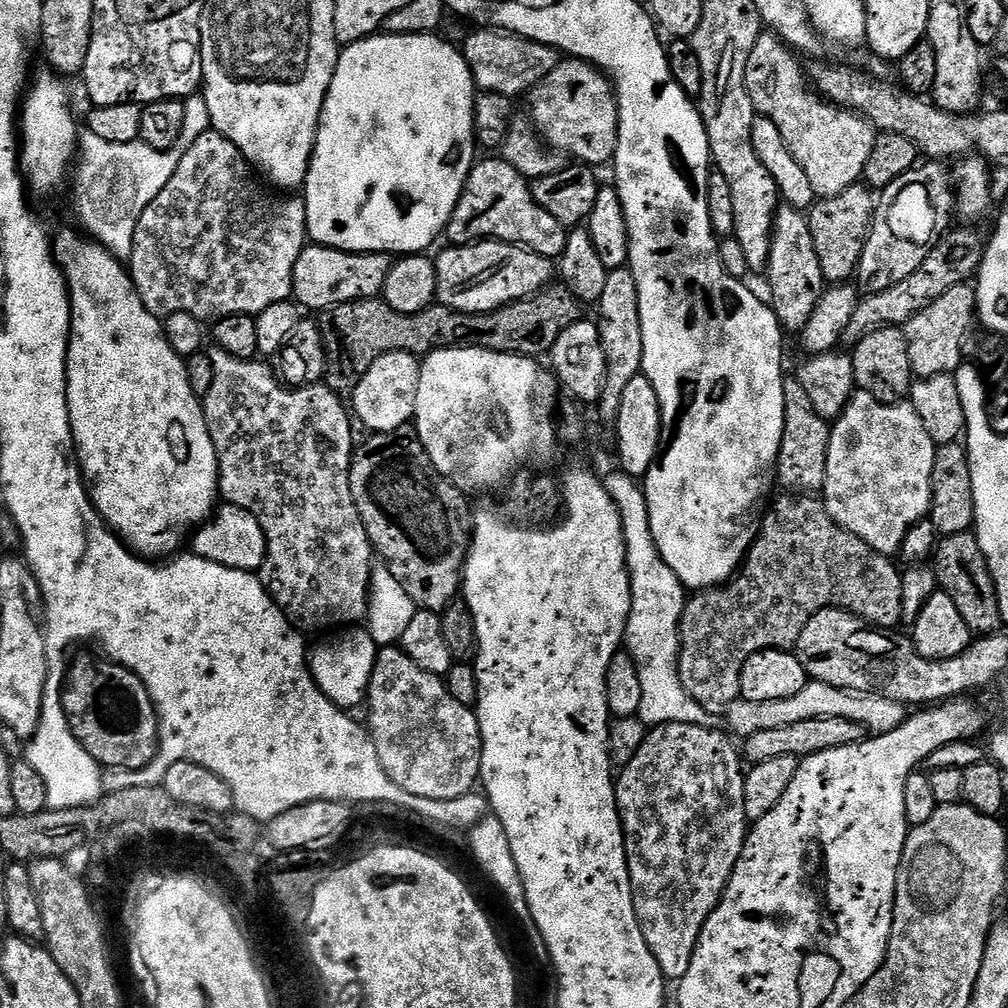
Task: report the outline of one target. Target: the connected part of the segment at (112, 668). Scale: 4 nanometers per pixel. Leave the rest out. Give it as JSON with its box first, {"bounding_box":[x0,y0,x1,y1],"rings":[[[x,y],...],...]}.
{"bounding_box":[62,656,160,771],"rings":[[[84,656],[81,660],[74,661],[73,664],[71,661],[70,667],[67,669],[66,683],[62,688],[62,699],[68,725],[74,738],[78,738],[80,745],[96,759],[97,764],[108,770],[138,771],[156,757],[156,749],[160,746],[160,722],[156,703],[135,672],[107,658],[99,659]]]}

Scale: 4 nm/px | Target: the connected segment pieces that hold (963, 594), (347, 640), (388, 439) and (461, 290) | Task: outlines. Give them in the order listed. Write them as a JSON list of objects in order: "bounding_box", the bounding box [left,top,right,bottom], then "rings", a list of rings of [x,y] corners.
[{"bounding_box":[934,530,1002,637],"rings":[[[969,530],[962,534],[943,537],[935,547],[934,567],[939,591],[946,593],[954,602],[954,606],[958,606],[962,622],[966,622],[973,634],[981,637],[1001,631],[1002,621],[998,610],[996,587],[975,531]]]},{"bounding_box":[310,626,378,710],"rings":[[[352,626],[329,636],[332,637],[322,641],[316,649],[313,647],[310,652],[310,671],[314,682],[338,708],[353,710],[359,704],[361,707],[368,698],[378,645],[364,626]]]},{"bounding_box":[350,426,471,613],"rings":[[[405,426],[391,435],[371,433],[352,453],[350,486],[375,555],[405,588],[417,609],[439,613],[453,603],[462,588],[464,560],[471,543],[470,512],[468,516],[468,504],[460,497],[461,489],[447,476],[440,475],[430,462],[415,427]]]},{"bounding_box":[435,240,554,314],"rings":[[[485,240],[474,244],[448,246],[445,249],[441,256],[435,257],[438,278],[436,300],[445,308],[453,308],[466,314],[479,312],[487,314],[496,308],[505,308],[515,300],[525,300],[527,296],[534,296],[537,292],[544,291],[554,280],[553,261],[551,264],[547,255],[535,250],[525,250],[518,244],[502,244],[498,240]]]}]

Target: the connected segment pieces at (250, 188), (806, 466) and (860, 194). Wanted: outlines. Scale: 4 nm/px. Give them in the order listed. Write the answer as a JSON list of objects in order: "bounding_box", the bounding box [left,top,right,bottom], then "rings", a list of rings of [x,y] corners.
[{"bounding_box":[130,130,308,322],"rings":[[[210,130],[206,134],[202,134],[198,138],[198,142],[194,142],[194,146],[184,149],[184,157],[182,162],[178,162],[178,170],[174,170],[174,178],[170,178],[170,182],[166,182],[163,190],[144,207],[144,212],[138,218],[136,233],[133,236],[130,275],[133,284],[136,285],[136,292],[142,298],[142,302],[147,306],[149,312],[161,318],[175,312],[189,312],[205,322],[215,322],[224,316],[233,316],[234,314],[257,317],[262,310],[266,310],[266,306],[274,306],[274,302],[282,302],[293,295],[294,266],[304,253],[308,230],[304,201],[300,198],[268,200],[263,186],[255,184],[248,177],[248,172],[250,173],[248,160],[238,150],[238,146],[234,146],[234,142],[227,140],[221,132]]]},{"bounding_box":[778,378,832,494],"rings":[[[788,378],[784,381],[784,437],[778,461],[778,480],[788,490],[799,490],[812,494],[823,489],[826,478],[826,458],[828,443],[832,433],[829,421],[822,419],[810,406],[810,398],[800,385],[799,379]]]},{"bounding_box":[810,182,878,285],"rings":[[[854,182],[842,190],[842,194],[821,199],[811,205],[810,223],[814,246],[818,250],[818,262],[822,262],[822,274],[829,285],[842,284],[855,277],[868,234],[872,231],[877,203],[878,196],[873,189],[863,182]]]}]

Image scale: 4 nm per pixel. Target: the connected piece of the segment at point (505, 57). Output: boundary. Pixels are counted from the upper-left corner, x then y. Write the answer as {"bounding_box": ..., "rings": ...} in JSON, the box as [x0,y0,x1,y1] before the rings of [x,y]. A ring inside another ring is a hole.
{"bounding_box":[462,26,558,98],"rings":[[[487,26],[481,27],[480,32],[472,32],[468,41],[462,44],[464,60],[472,71],[472,79],[483,91],[497,92],[509,98],[523,97],[531,93],[536,85],[554,70],[558,62],[556,49],[528,40],[503,30],[493,30]],[[524,92],[524,93],[523,93]]]}

